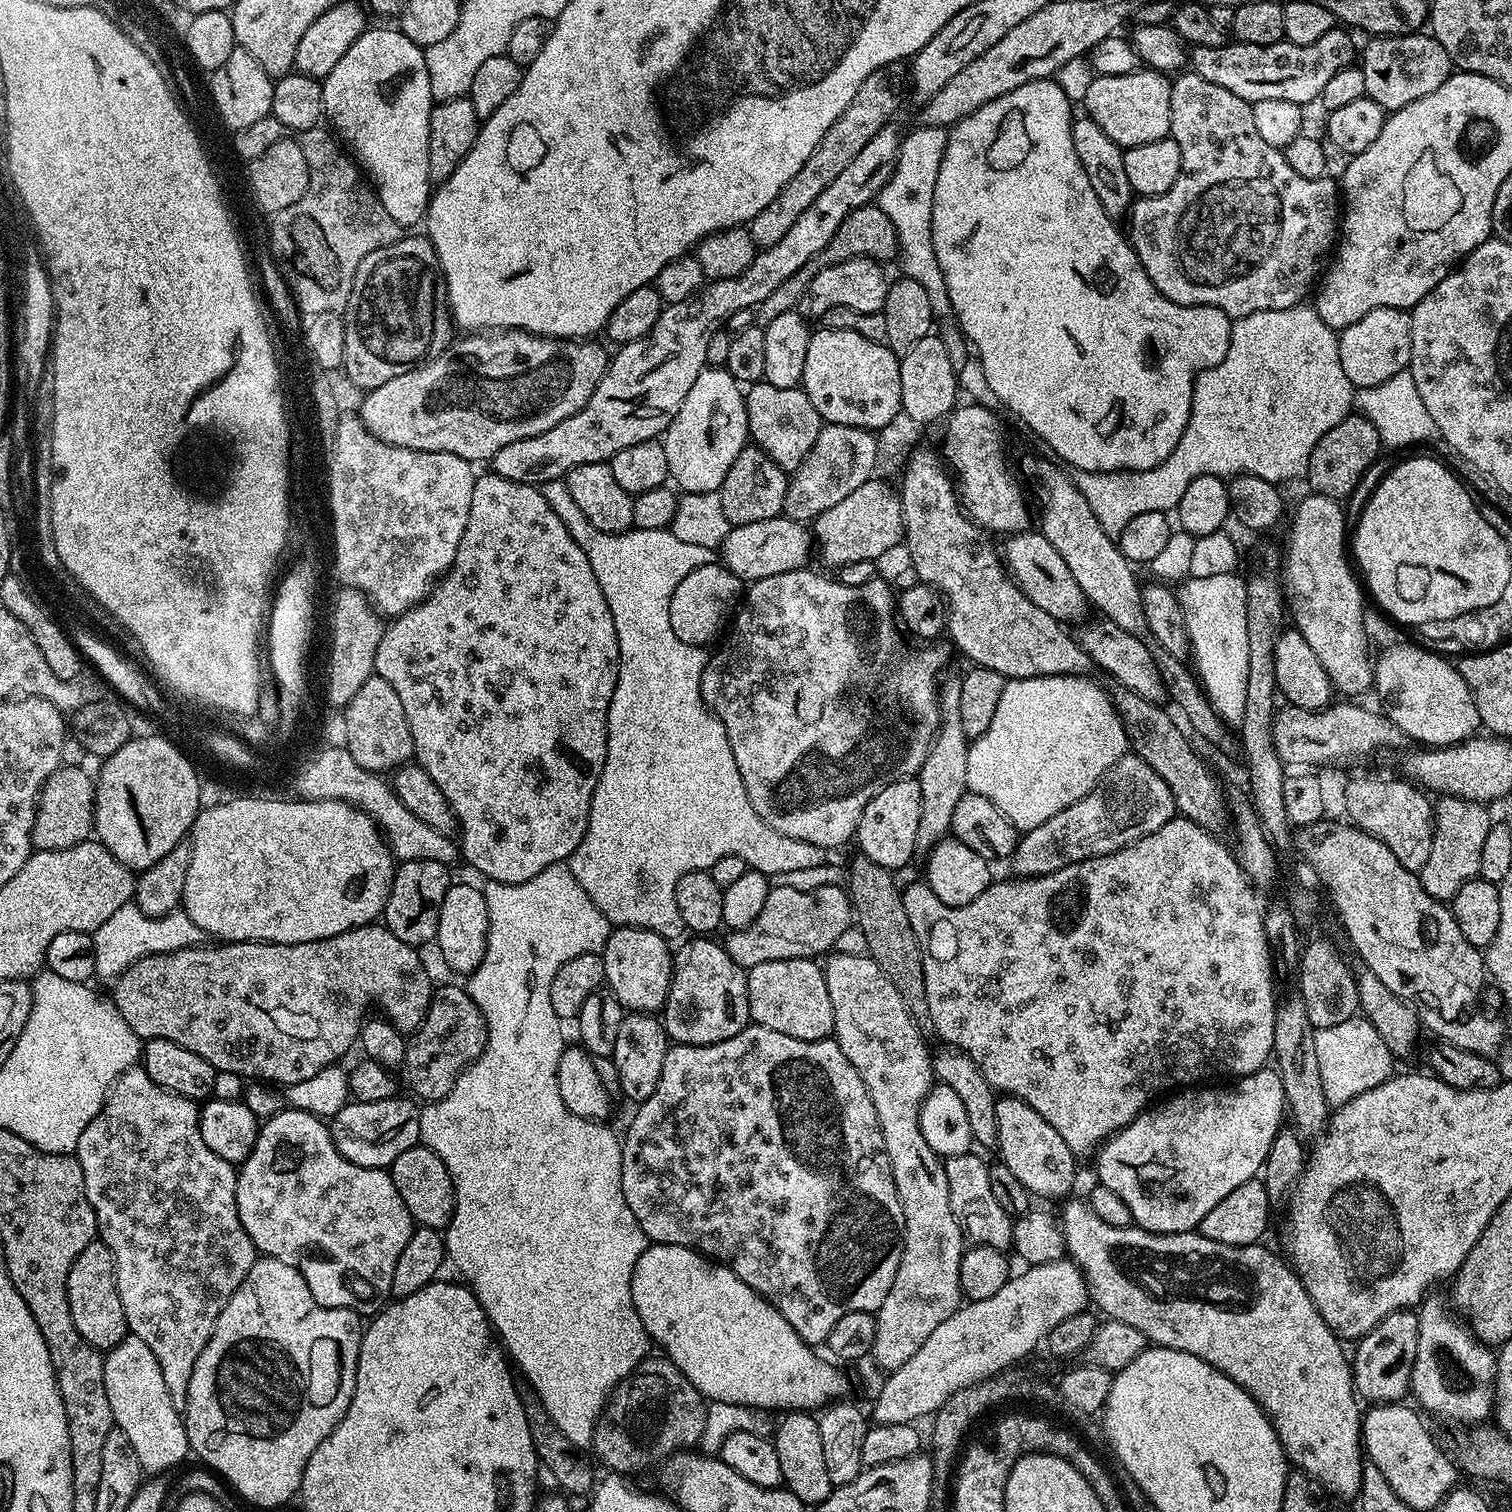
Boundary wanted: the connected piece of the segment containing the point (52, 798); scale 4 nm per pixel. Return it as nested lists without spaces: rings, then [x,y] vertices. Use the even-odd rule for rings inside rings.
[[[61,766],[54,774],[50,774],[38,797],[36,821],[32,827],[33,849],[41,852],[66,850],[93,835],[92,811],[96,805],[96,786],[90,772],[88,776],[88,771],[87,767]]]

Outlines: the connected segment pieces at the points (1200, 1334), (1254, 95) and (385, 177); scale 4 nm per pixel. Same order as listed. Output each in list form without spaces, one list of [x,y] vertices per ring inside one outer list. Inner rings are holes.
[[[1069,1199],[1064,1213],[1059,1213],[1058,1223],[1064,1229],[1064,1246],[1073,1264],[1084,1274],[1088,1284],[1088,1294],[1093,1305],[1097,1304],[1109,1320],[1126,1322],[1126,1326],[1134,1326],[1134,1330],[1142,1330],[1142,1334],[1153,1345],[1161,1348],[1173,1348],[1186,1354],[1194,1354],[1194,1358],[1202,1358],[1210,1366],[1226,1374],[1235,1384],[1242,1386],[1260,1404],[1261,1410],[1268,1415],[1268,1421],[1274,1426],[1278,1438],[1284,1447],[1284,1454],[1299,1471],[1305,1472],[1320,1481],[1329,1493],[1348,1500],[1359,1497],[1362,1470],[1366,1460],[1362,1455],[1362,1404],[1358,1399],[1352,1383],[1352,1370],[1349,1357],[1344,1357],[1345,1345],[1338,1339],[1336,1333],[1326,1326],[1322,1314],[1314,1306],[1310,1294],[1302,1286],[1295,1272],[1283,1259],[1279,1260],[1263,1243],[1247,1244],[1246,1246],[1226,1246],[1222,1242],[1214,1242],[1200,1235],[1199,1231],[1190,1232],[1147,1232],[1145,1228],[1106,1226],[1098,1214],[1083,1199]]]
[[[1333,26],[1322,38],[1318,38],[1318,42],[1314,42],[1310,46],[1298,46],[1287,42],[1270,46],[1226,42],[1220,48],[1214,46],[1193,47],[1190,52],[1190,68],[1202,78],[1206,78],[1206,82],[1214,82],[1218,86],[1238,94],[1238,98],[1242,98],[1250,105],[1263,102],[1265,98],[1286,98],[1286,102],[1308,106],[1311,100],[1319,101],[1322,86],[1326,86],[1326,82],[1330,82],[1330,78],[1334,78],[1334,74],[1338,74],[1338,70],[1349,67],[1355,61],[1352,60],[1355,56],[1357,59],[1357,49],[1356,52],[1352,49],[1352,40],[1343,31],[1347,32],[1343,27]]]
[[[369,27],[360,35],[358,42],[342,54],[342,59],[330,74],[325,76],[324,115],[335,135],[346,145],[363,175],[370,181],[386,214],[400,224],[401,229],[412,230],[416,223],[428,214],[428,202],[434,191],[430,180],[430,114],[433,99],[430,90],[430,74],[426,70],[424,49],[419,48],[399,27]]]

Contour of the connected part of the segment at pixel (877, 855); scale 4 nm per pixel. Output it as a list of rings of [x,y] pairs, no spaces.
[[[916,778],[899,780],[886,790],[874,794],[862,810],[862,818],[856,827],[855,843],[860,843],[859,853],[867,860],[878,862],[878,866],[889,870],[904,868],[916,856],[918,838],[918,818],[922,814],[922,790]]]

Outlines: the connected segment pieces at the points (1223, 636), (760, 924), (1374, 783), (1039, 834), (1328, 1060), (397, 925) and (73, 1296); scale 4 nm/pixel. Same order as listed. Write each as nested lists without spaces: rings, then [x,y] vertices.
[[[1236,572],[1213,575],[1210,576],[1210,578],[1191,577],[1184,580],[1178,588],[1180,605],[1184,611],[1184,617],[1186,618],[1188,642],[1190,645],[1190,656],[1193,661],[1196,659],[1196,666],[1194,665],[1195,675],[1198,677],[1199,682],[1203,687],[1204,693],[1208,696],[1208,700],[1210,703],[1212,703],[1214,710],[1228,726],[1239,725],[1242,714],[1244,713],[1244,707],[1246,706],[1246,674],[1248,673],[1248,663],[1250,662],[1250,646],[1246,644],[1246,584],[1243,579],[1239,580],[1238,577],[1239,575],[1237,575]]]
[[[839,883],[809,892],[792,886],[772,886],[761,913],[745,928],[729,931],[723,945],[730,958],[745,970],[762,962],[810,960],[831,953],[842,932],[853,924],[852,902]]]
[[[1364,776],[1361,780],[1350,781],[1344,788],[1344,808],[1353,825],[1385,843],[1406,870],[1418,874],[1422,866],[1426,866],[1426,858],[1430,858],[1434,804],[1417,785],[1399,779],[1379,780],[1376,776]]]
[[[1126,754],[1104,776],[1095,790],[1074,806],[1048,818],[1041,826],[1027,829],[1010,860],[1017,877],[1045,876],[1066,865],[1104,857],[1140,837],[1160,829],[1175,817],[1176,803],[1158,773],[1135,754]]]
[[[1353,1018],[1346,1022],[1339,1022],[1338,1026],[1329,1029],[1316,1029],[1316,1049],[1318,1050],[1318,1071],[1322,1074],[1322,1090],[1326,1094],[1329,1105],[1339,1106],[1358,1098],[1358,1094],[1366,1094],[1366,1090],[1374,1090],[1374,1086],[1385,1084],[1389,1076],[1393,1075],[1394,1057],[1382,1042],[1378,1030],[1369,1020]]]
[[[405,860],[392,873],[392,885],[388,888],[388,897],[384,903],[382,923],[402,942],[413,946],[431,945],[436,938],[438,918],[442,910],[442,898],[450,883],[449,865],[433,860]]]
[[[98,1238],[92,1240],[90,1246],[86,1246],[78,1258],[74,1258],[74,1266],[70,1266],[68,1301],[70,1318],[74,1318],[74,1330],[78,1330],[78,1334],[82,1334],[90,1346],[107,1350],[118,1346],[118,1342],[129,1335],[126,1314],[122,1310],[122,1298],[118,1298],[114,1258]]]

